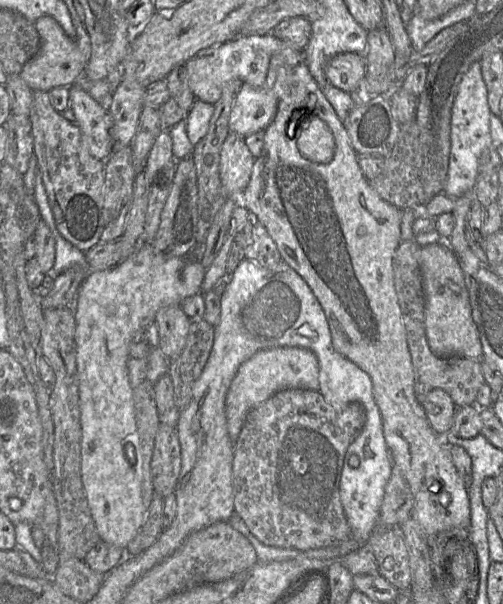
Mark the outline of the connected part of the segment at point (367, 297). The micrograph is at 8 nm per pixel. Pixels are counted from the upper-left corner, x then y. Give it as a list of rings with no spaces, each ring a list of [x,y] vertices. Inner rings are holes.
[[[271,33],[237,36],[230,41],[201,49],[185,63],[189,87],[196,99],[210,104],[220,99],[224,86],[232,80],[265,87],[273,56],[281,57],[279,67],[286,69],[288,80],[270,80],[269,89],[277,98],[277,113],[264,130],[262,152],[255,158],[250,181],[239,202],[245,205],[253,219],[264,225],[282,260],[306,281],[317,297],[325,312],[335,351],[357,364],[370,376],[392,465],[399,467],[413,493],[410,518],[420,525],[429,538],[453,528],[463,528],[469,532],[471,507],[468,488],[453,463],[449,445],[444,436],[432,428],[414,390],[414,371],[395,290],[392,265],[394,254],[402,242],[400,228],[404,210],[383,200],[364,176],[344,122],[309,71],[303,50],[294,49]],[[309,113],[319,115],[334,135],[335,153],[329,163],[311,162],[298,150],[295,132],[304,116]]]

